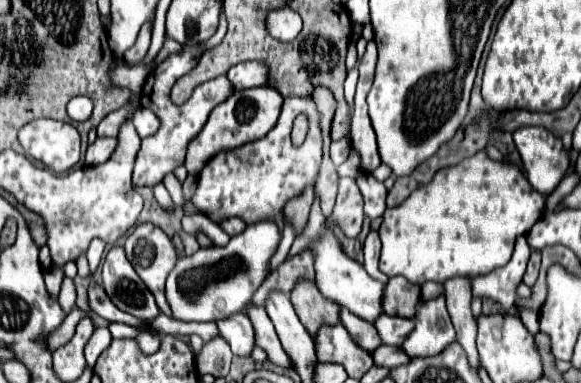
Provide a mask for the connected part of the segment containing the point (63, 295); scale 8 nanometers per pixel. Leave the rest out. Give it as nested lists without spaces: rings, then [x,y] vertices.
[[[69,278],[63,280],[61,292],[59,292],[59,302],[61,302],[61,308],[65,310],[65,314],[69,314],[69,310],[73,310],[73,306],[75,306],[75,286],[73,286],[73,280],[69,280]]]

